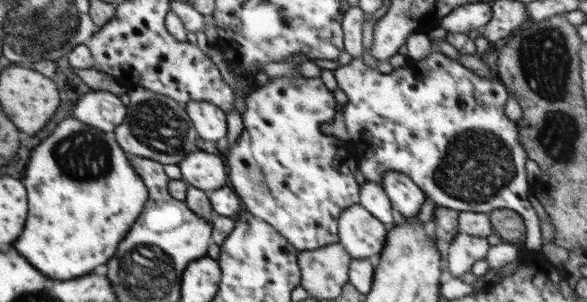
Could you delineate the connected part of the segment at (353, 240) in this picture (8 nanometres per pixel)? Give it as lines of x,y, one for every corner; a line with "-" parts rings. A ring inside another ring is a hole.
360,204
345,209
337,222
339,243
353,259
376,260
387,241
386,226

